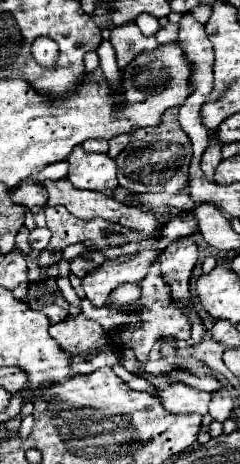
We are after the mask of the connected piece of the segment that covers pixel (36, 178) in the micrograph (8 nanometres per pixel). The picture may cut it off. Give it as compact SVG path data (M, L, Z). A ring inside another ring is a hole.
M60 160L60 162L52 162L44 170L32 174L30 180L36 182L36 184L40 184L40 182L46 182L46 180L62 180L66 176L68 176L68 162Z

